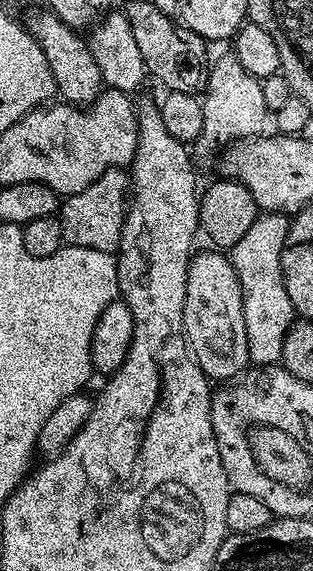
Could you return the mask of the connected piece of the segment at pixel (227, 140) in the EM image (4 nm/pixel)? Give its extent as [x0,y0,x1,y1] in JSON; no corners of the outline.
[194,54,270,156]

